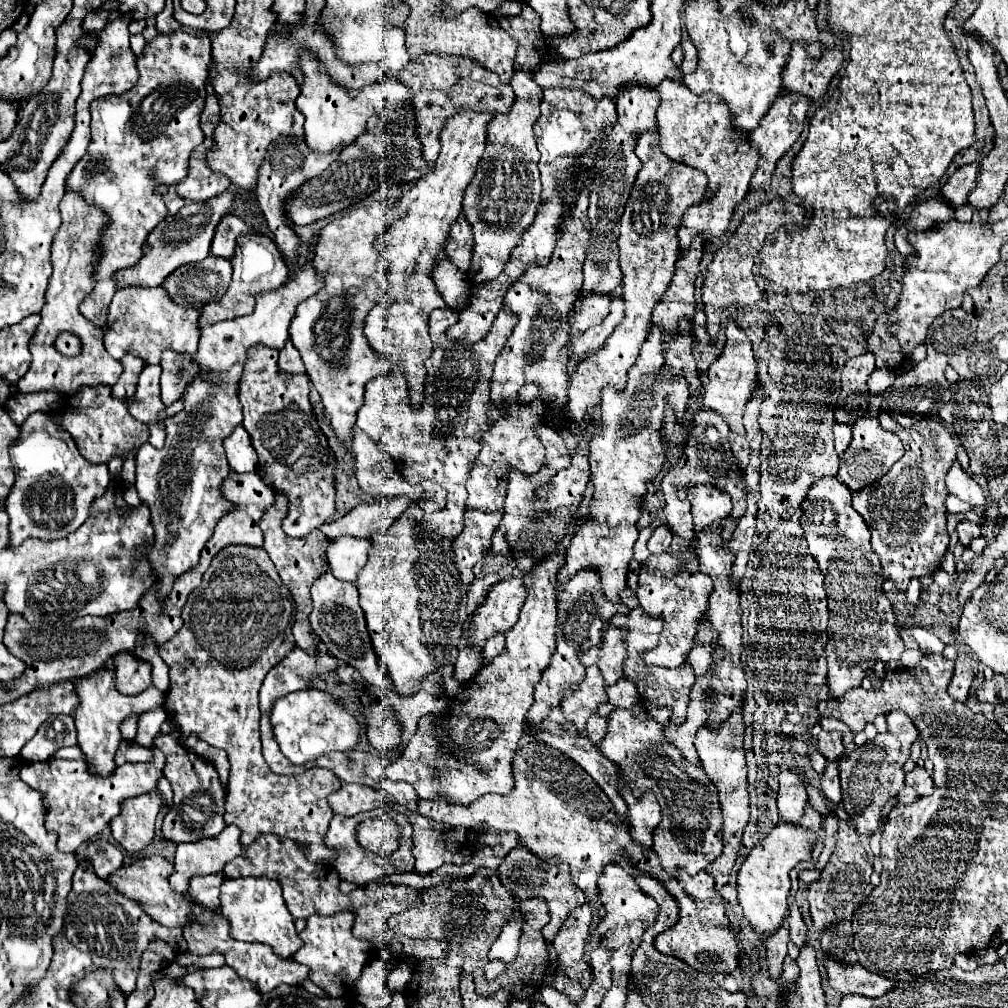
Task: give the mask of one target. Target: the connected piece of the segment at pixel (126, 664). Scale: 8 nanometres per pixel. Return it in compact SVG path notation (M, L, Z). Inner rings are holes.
M120 653L114 657L112 665L116 669L116 689L120 693L138 695L152 685L152 665L148 661L138 661L132 653Z

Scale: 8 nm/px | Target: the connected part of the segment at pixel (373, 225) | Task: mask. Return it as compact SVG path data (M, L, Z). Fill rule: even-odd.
M388 201L374 203L370 207L358 207L348 215L336 217L320 231L320 241L316 247L314 269L324 281L324 287L298 305L296 317L290 325L290 339L300 351L306 365L306 373L314 383L316 391L324 403L324 415L338 441L348 447L352 441L352 429L356 425L356 413L362 405L364 385L374 377L392 369L386 357L378 357L364 337L364 317L382 299L384 289L380 289L378 273L384 269L386 261L376 251L376 239L398 219L404 211Z

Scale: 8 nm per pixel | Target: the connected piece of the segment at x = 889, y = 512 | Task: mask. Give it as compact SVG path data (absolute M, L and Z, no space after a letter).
M926 417L910 427L902 427L892 419L880 419L880 423L902 439L904 457L880 481L852 493L852 505L870 529L872 551L878 555L884 573L900 591L906 591L912 577L938 571L948 549L948 513L944 507L948 489L944 481L956 459L956 443L936 417Z

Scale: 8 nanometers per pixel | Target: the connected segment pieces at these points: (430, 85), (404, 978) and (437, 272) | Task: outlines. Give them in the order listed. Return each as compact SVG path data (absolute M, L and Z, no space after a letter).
M422 55L410 60L404 70L399 72L398 80L412 90L440 91L450 89L462 77L472 77L474 81L500 85L495 73L466 57L438 57Z
M400 963L388 973L388 989L392 993L398 993L410 983L410 979L412 979L412 967L408 963Z
M440 261L432 273L446 305L450 309L464 309L468 305L468 295L470 295L470 283L466 281L466 275L460 273L456 265L450 261Z

